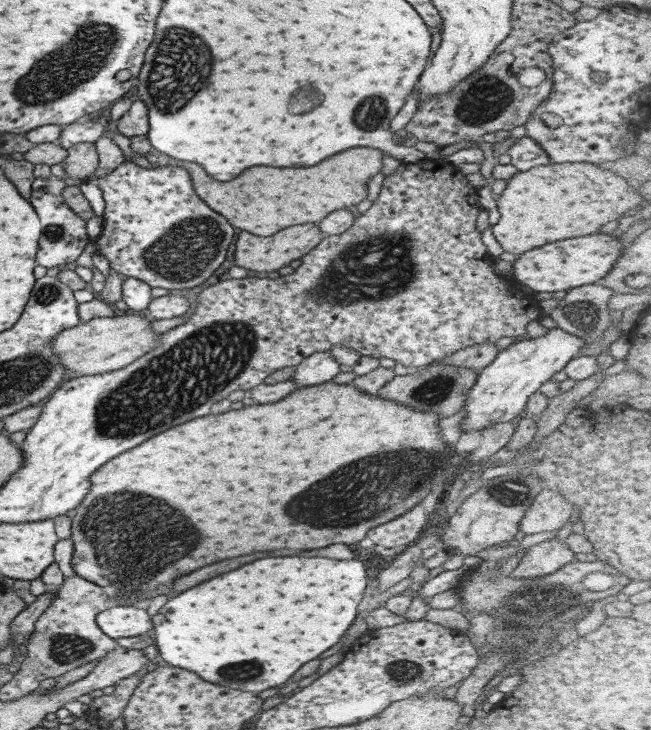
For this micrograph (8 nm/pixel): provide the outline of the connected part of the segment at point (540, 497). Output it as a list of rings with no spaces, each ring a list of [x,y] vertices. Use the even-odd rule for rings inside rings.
[[[542,488],[525,510],[519,521],[519,530],[525,535],[557,530],[567,522],[572,508],[563,493]]]

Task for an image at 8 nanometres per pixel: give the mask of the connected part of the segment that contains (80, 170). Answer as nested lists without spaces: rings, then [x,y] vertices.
[[[79,142],[66,148],[65,158],[59,162],[67,176],[81,182],[87,178],[98,165],[98,154],[95,152],[95,146],[89,142]]]

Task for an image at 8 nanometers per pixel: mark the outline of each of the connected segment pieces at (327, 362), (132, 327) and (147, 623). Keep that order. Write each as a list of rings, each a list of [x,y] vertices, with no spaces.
[[[329,351],[306,356],[293,367],[291,380],[301,387],[313,386],[332,381],[339,373],[339,364]]]
[[[125,314],[92,318],[55,334],[51,342],[51,351],[57,355],[57,361],[65,367],[65,372],[73,372],[77,377],[117,370],[131,364],[157,346],[160,336],[152,330],[152,324],[149,322],[144,317]]]
[[[116,604],[96,614],[95,622],[114,641],[127,636],[148,634],[152,630],[152,622],[145,607],[131,604]]]

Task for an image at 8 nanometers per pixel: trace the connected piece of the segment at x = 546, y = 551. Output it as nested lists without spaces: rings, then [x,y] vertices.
[[[547,539],[529,547],[520,558],[520,562],[511,577],[535,578],[551,572],[574,560],[574,553],[567,544],[558,539]]]

